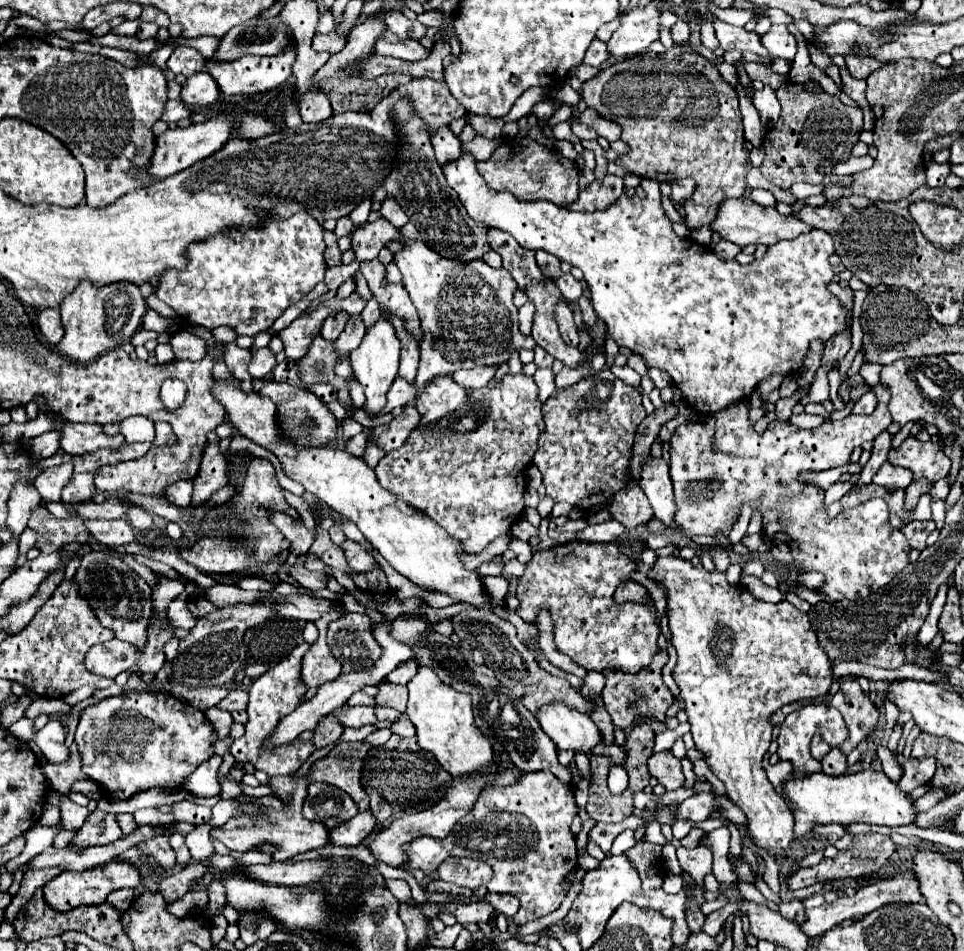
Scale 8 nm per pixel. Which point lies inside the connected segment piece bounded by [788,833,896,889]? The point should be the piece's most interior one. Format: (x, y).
(869, 851)

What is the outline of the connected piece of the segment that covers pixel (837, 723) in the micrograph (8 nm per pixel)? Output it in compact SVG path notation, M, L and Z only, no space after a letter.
M818 703L818 705L806 705L806 707L800 707L796 711L792 711L784 723L782 723L782 729L780 729L780 735L778 735L778 757L782 761L790 761L792 763L792 775L800 777L800 775L812 775L812 773L820 773L822 771L822 765L820 761L816 761L812 755L810 755L810 741L812 741L812 735L814 733L822 733L824 741L826 743L836 743L836 747L846 739L848 735L848 727L842 719L842 715L830 707L830 705L824 705L824 703Z

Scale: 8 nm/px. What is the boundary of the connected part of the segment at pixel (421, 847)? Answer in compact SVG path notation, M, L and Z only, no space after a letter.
M536 771L536 773L524 773L520 777L520 785L502 787L502 797L496 797L498 791L484 791L480 799L476 801L474 809L456 823L456 829L446 839L436 841L434 837L420 837L404 847L404 851L410 857L408 865L402 865L400 869L422 869L424 873L432 873L438 869L438 865L450 857L470 857L470 859L482 859L488 863L494 871L488 891L494 893L510 893L520 899L520 909L516 915L516 923L524 925L528 921L534 921L538 917L544 917L552 911L556 911L562 903L562 899L568 893L568 879L566 875L576 867L576 843L574 835L570 831L570 823L576 817L576 801L570 785L564 785L560 779L556 779L550 771Z

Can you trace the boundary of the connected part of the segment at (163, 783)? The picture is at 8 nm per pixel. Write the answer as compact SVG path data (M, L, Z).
M140 691L108 697L92 707L86 707L80 713L74 741L82 755L82 771L102 787L104 795L112 799L130 799L134 793L154 787L182 787L188 775L192 775L200 763L208 761L214 755L212 743L216 741L216 731L200 709L194 709L192 705L176 699L174 695Z

